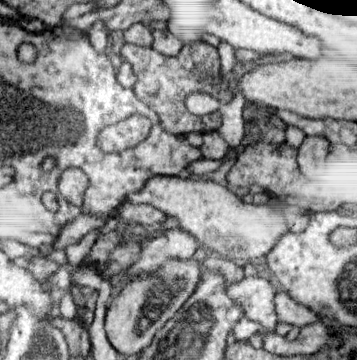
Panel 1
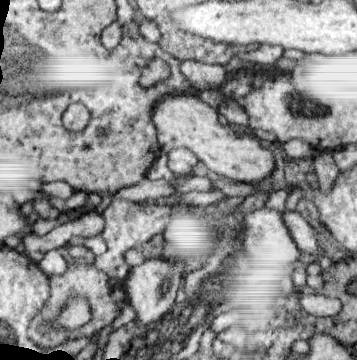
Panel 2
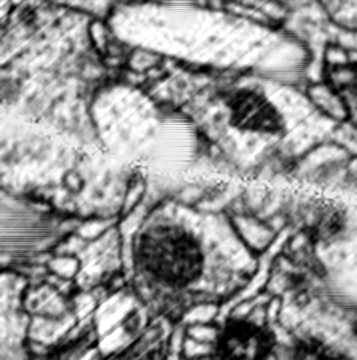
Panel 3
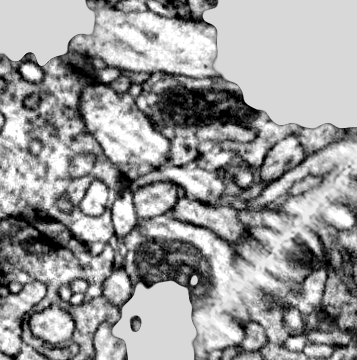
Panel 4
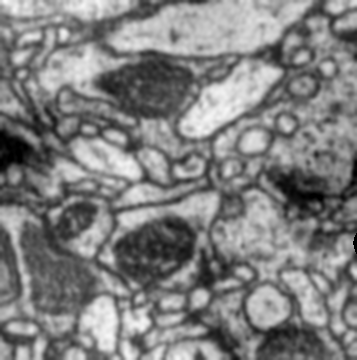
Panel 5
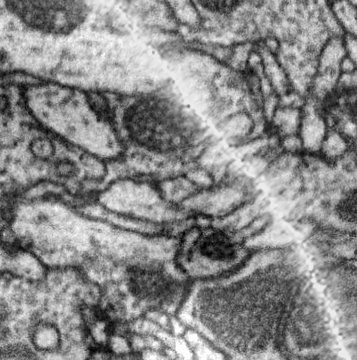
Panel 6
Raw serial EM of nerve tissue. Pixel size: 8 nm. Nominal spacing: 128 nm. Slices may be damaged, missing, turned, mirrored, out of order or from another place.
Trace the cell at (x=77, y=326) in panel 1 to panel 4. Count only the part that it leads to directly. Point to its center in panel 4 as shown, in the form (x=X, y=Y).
(x=54, y=355)

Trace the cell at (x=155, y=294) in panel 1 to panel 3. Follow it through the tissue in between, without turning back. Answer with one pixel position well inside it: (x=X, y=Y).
(x=121, y=316)

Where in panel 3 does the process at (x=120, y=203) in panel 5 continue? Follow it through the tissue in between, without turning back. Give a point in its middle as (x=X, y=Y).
(x=259, y=236)

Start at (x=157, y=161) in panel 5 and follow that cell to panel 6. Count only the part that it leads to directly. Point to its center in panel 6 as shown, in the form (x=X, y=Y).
(x=174, y=190)

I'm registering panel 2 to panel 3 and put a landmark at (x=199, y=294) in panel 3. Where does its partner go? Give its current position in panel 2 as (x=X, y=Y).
(x=223, y=276)

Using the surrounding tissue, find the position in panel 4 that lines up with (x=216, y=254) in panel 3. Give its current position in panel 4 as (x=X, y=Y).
(x=219, y=263)

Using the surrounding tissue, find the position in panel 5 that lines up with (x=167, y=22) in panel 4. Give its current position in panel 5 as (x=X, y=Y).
(x=159, y=6)

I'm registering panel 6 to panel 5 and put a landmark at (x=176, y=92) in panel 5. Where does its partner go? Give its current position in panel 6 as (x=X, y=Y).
(x=147, y=127)

